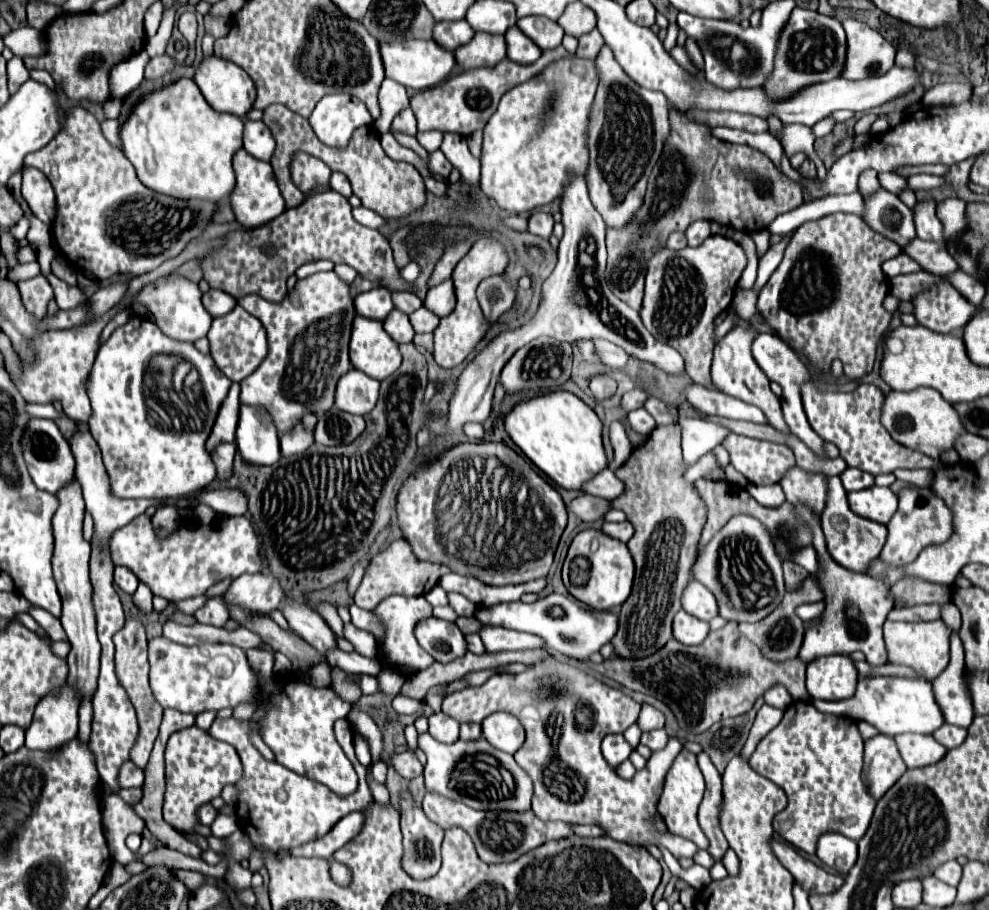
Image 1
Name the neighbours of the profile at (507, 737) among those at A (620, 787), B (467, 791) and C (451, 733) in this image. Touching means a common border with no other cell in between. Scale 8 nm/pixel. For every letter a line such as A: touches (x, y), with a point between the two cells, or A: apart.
A: touches (517, 719)
B: touches (496, 747)
C: apart

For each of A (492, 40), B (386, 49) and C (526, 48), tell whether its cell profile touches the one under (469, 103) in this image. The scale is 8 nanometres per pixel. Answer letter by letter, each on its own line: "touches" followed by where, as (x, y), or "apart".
A: touches (486, 66)
B: touches (434, 85)
C: touches (524, 63)

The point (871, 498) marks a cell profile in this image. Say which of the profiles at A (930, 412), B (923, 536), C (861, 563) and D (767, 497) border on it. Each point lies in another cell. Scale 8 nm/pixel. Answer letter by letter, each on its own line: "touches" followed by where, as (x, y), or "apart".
A: apart
B: touches (895, 510)
C: touches (861, 515)
D: apart

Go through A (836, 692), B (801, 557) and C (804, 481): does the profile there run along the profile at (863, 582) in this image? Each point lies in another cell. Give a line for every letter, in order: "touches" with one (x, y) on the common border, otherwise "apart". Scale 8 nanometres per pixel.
A: touches (829, 654)
B: touches (817, 556)
C: touches (806, 508)

